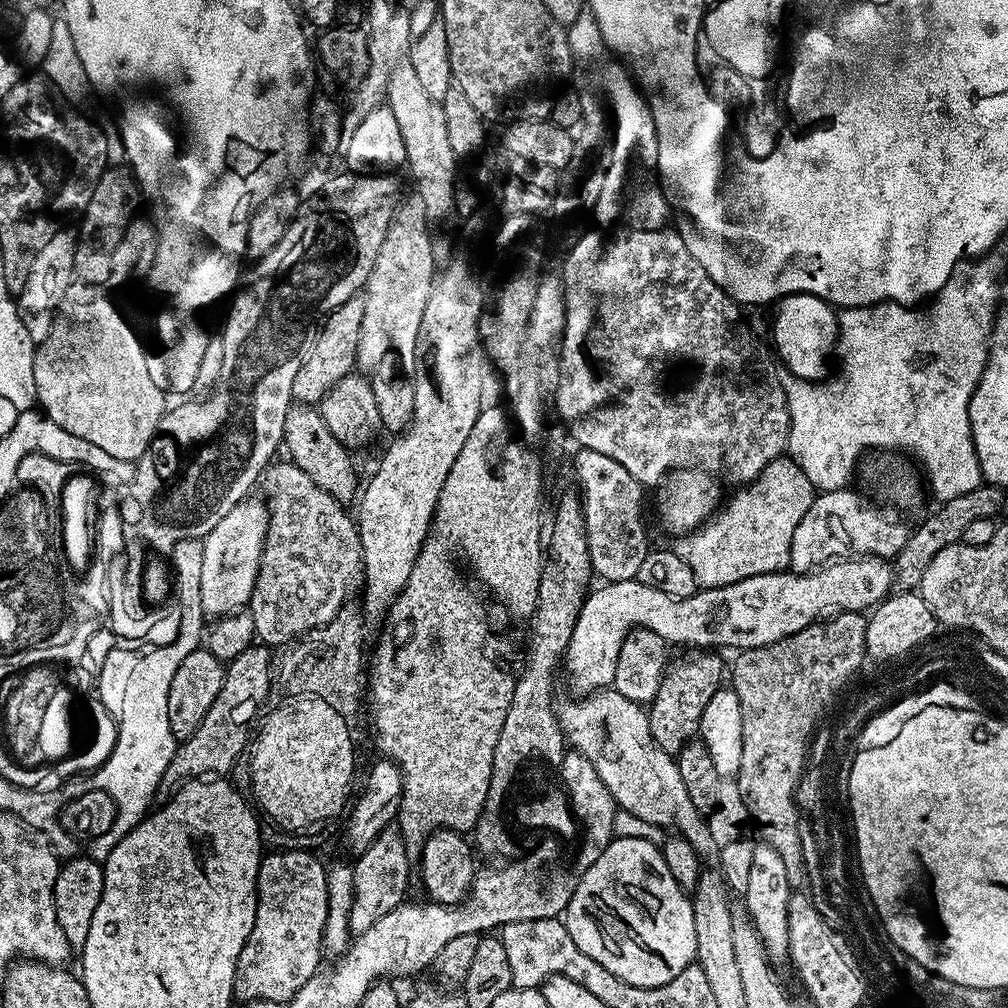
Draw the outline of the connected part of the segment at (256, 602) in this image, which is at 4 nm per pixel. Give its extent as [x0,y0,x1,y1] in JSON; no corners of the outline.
[246,462,362,646]

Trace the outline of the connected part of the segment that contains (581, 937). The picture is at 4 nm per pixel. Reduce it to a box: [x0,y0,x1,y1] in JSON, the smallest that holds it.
[566,836,696,988]

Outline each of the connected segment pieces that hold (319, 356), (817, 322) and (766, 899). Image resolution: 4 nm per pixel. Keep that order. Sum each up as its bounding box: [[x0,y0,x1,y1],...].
[[293,295,363,405],[774,292,840,382],[742,842,794,962]]

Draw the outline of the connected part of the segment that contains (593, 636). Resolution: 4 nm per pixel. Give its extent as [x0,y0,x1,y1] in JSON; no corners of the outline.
[568,555,893,694]

